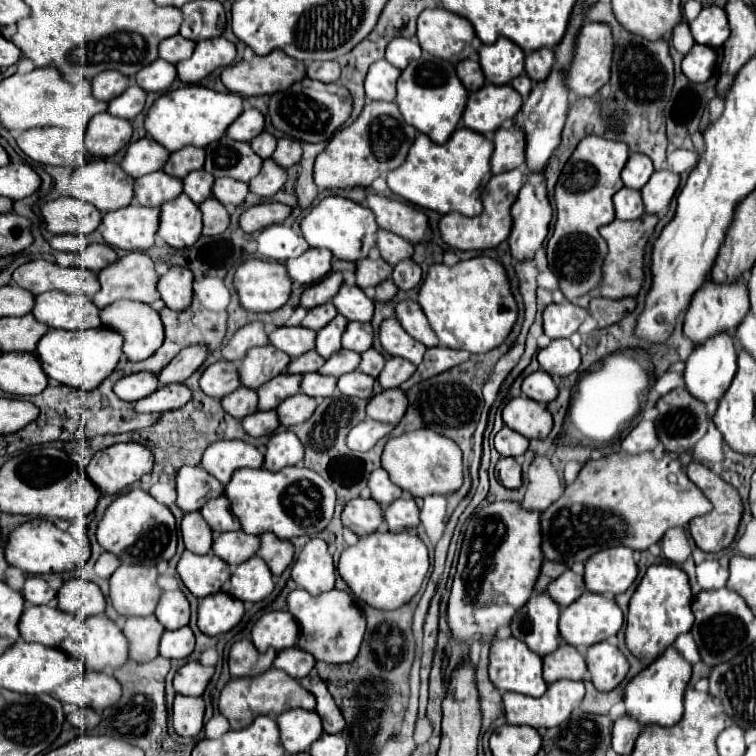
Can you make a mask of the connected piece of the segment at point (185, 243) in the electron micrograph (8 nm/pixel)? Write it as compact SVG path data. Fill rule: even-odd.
M185 194L161 206L161 224L157 236L171 248L189 248L201 236L201 210Z

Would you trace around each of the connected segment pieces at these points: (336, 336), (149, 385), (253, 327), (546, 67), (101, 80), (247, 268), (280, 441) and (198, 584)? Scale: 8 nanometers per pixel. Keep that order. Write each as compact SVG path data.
M337 314L325 328L321 328L317 332L317 344L315 350L323 356L329 358L331 354L341 350L341 334L345 332L345 326L349 324L349 320L341 314Z
M137 372L131 376L121 378L115 384L115 394L125 402L137 402L149 394L153 394L159 388L157 374L153 372Z
M251 322L235 332L235 336L223 346L223 358L229 362L241 362L245 354L255 348L255 346L265 346L269 344L267 332L263 322Z
M541 48L541 50L535 50L527 56L525 60L525 72L531 80L535 82L541 82L547 78L551 66L555 62L555 54L551 48Z
M105 70L101 74L97 74L93 80L93 96L109 102L113 98L117 98L117 94L125 92L125 86L129 86L129 78L125 78L121 72L117 70Z
M255 258L237 268L233 284L243 308L251 312L273 312L289 300L293 280L283 264Z
M281 430L271 436L265 454L265 468L277 472L285 466L295 466L303 460L305 448L301 446L299 438L291 430Z
M185 550L177 564L177 574L193 596L205 598L221 590L221 586L229 580L231 570L229 564L217 558L213 552L197 556Z

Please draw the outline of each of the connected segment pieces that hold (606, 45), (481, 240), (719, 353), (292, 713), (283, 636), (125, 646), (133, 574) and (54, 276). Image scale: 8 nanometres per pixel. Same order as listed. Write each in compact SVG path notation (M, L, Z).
M587 22L577 36L573 64L567 70L567 86L577 96L593 96L609 82L613 36L603 22Z
M509 170L503 174L497 174L489 180L487 188L483 190L483 212L475 218L467 218L463 214L445 214L439 222L439 230L443 240L457 250L485 250L485 248L495 248L503 240L509 238L511 234L511 204L515 202L521 186L525 182L525 176L521 170Z
M729 332L717 334L713 342L705 342L705 346L695 346L693 352L689 354L685 362L685 386L695 398L707 404L709 400L719 400L727 392L727 386L731 384L735 370L737 370L737 350L733 338L729 336Z
M303 708L287 710L277 718L281 730L281 744L289 754L307 752L311 742L315 742L323 734L321 718L317 712L309 712Z
M267 612L253 626L251 640L259 652L267 648L293 648L299 638L299 626L289 612Z
M105 614L89 616L69 638L63 640L61 650L71 654L77 660L83 660L85 670L93 672L105 672L107 668L117 670L127 662L127 650L129 650L129 640L123 636L123 632L111 622Z
M121 564L109 578L109 598L123 616L151 616L161 598L157 568Z
M33 260L19 266L13 272L13 282L29 292L43 294L47 290L61 290L67 294L85 294L93 298L99 290L99 280L95 272L81 266L63 268L47 260Z

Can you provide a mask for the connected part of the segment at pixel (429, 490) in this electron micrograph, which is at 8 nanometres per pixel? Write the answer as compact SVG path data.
M429 428L405 432L397 438L391 438L385 444L381 456L383 468L389 472L389 478L405 492L415 496L431 496L431 494L451 494L457 492L463 484L463 464L461 464L461 448Z

